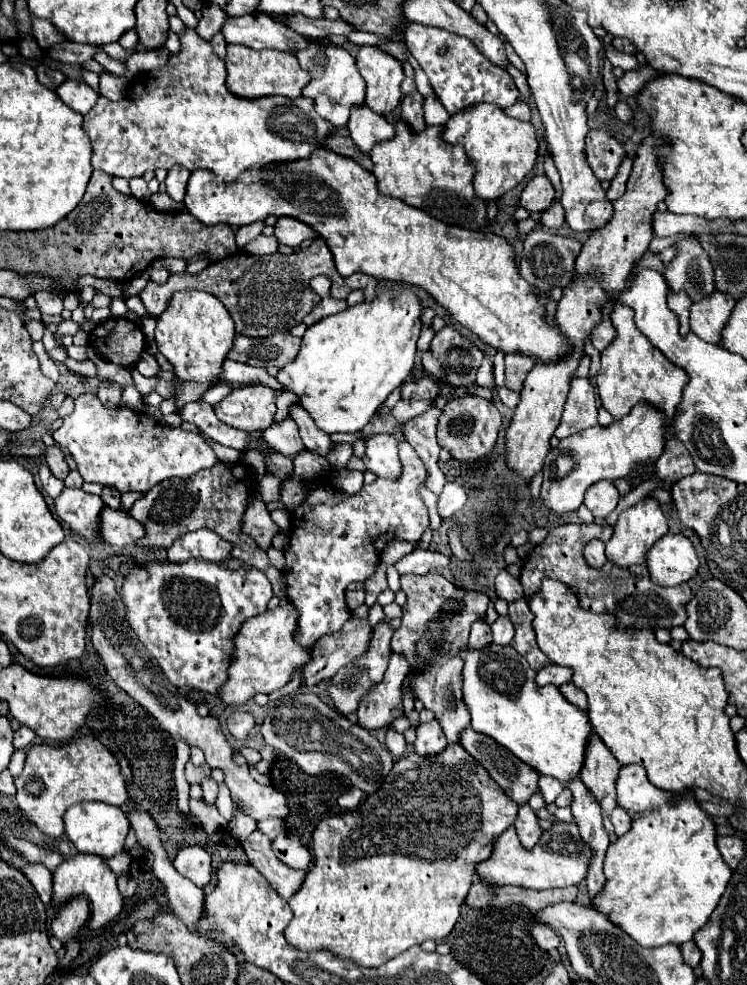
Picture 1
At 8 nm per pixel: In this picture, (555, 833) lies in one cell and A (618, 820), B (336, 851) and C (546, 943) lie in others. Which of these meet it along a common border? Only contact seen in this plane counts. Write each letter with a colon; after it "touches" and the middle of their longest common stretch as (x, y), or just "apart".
A: apart
B: touches (491, 849)
C: apart

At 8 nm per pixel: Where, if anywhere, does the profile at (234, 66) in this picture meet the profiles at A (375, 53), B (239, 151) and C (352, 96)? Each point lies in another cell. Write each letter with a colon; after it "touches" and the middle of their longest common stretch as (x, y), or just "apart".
A: apart
B: touches (253, 97)
C: touches (304, 71)

